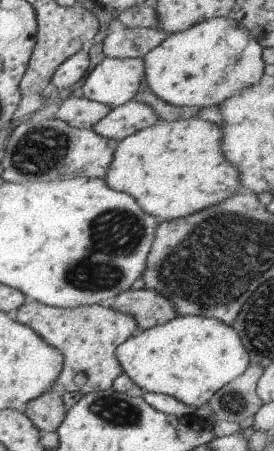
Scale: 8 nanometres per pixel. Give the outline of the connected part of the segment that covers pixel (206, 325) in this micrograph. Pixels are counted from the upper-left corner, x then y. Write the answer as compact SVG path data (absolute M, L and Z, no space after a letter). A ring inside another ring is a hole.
M178 315L163 325L138 331L118 345L115 355L123 372L144 392L165 394L194 408L207 406L215 392L249 365L248 354L232 326L196 315Z

